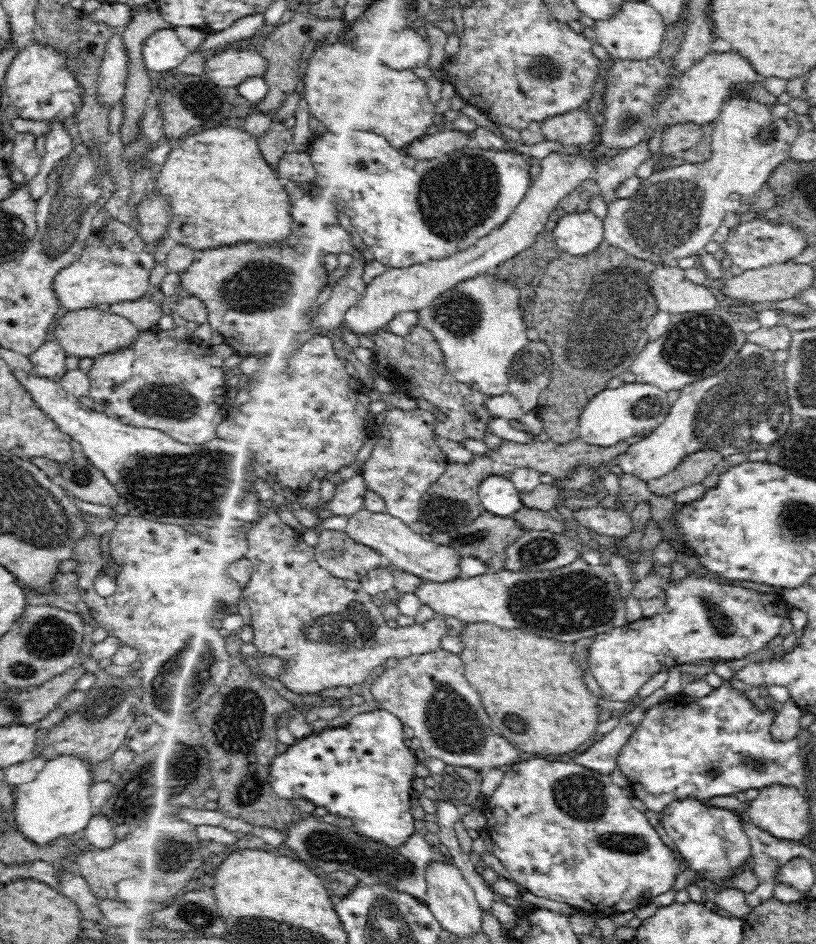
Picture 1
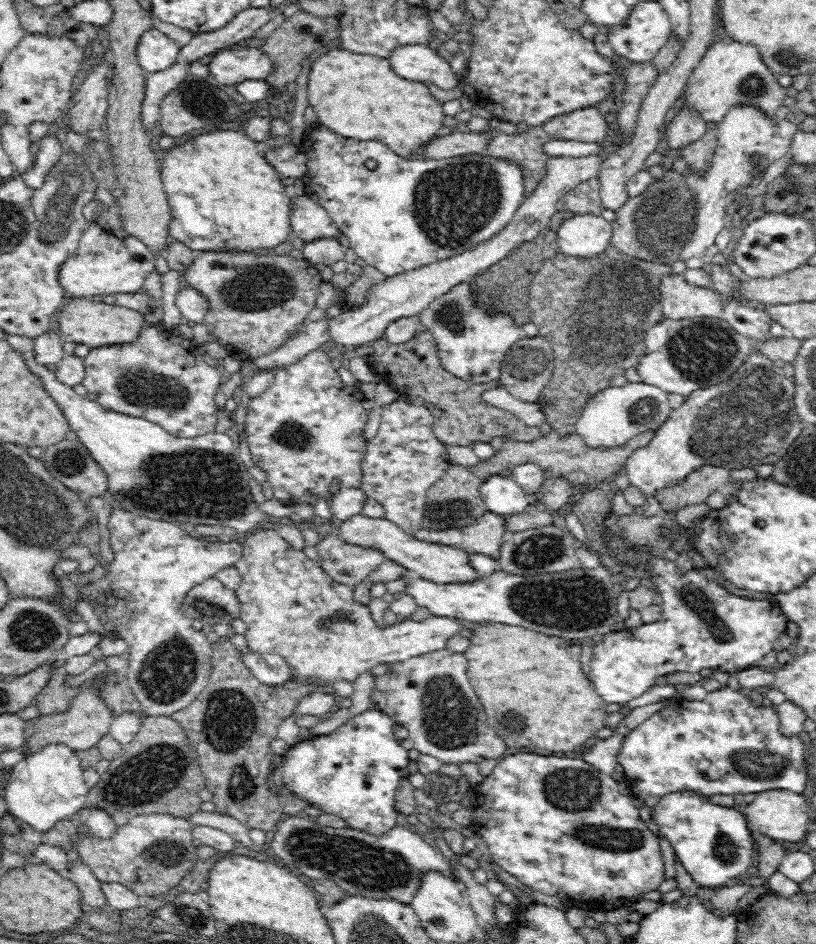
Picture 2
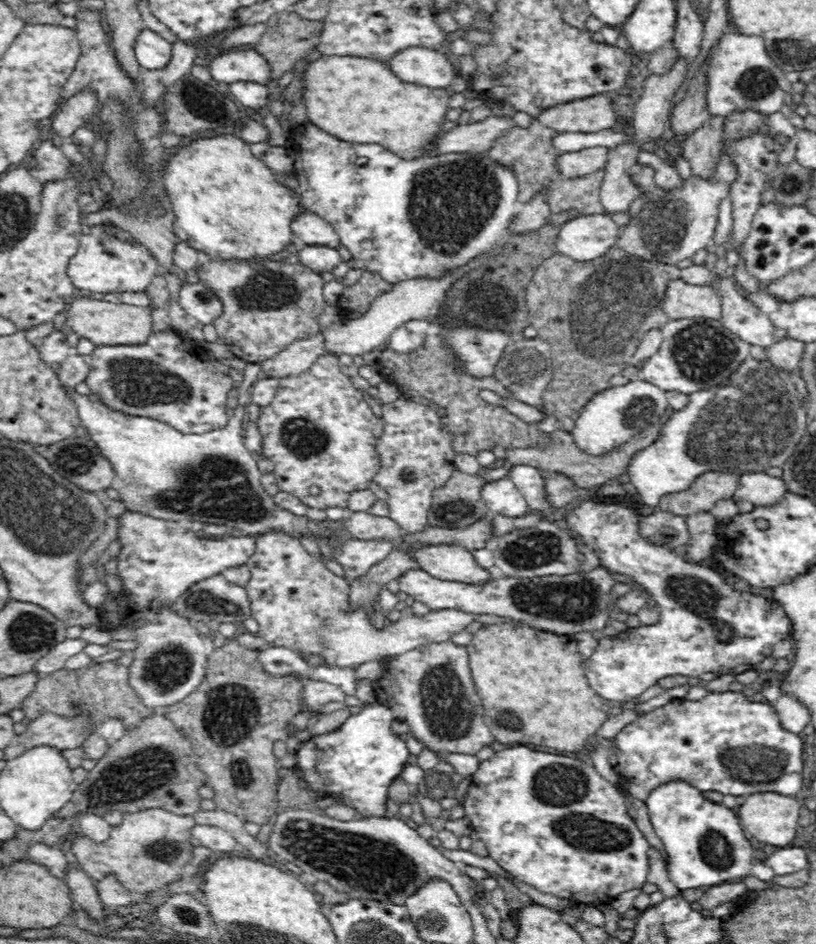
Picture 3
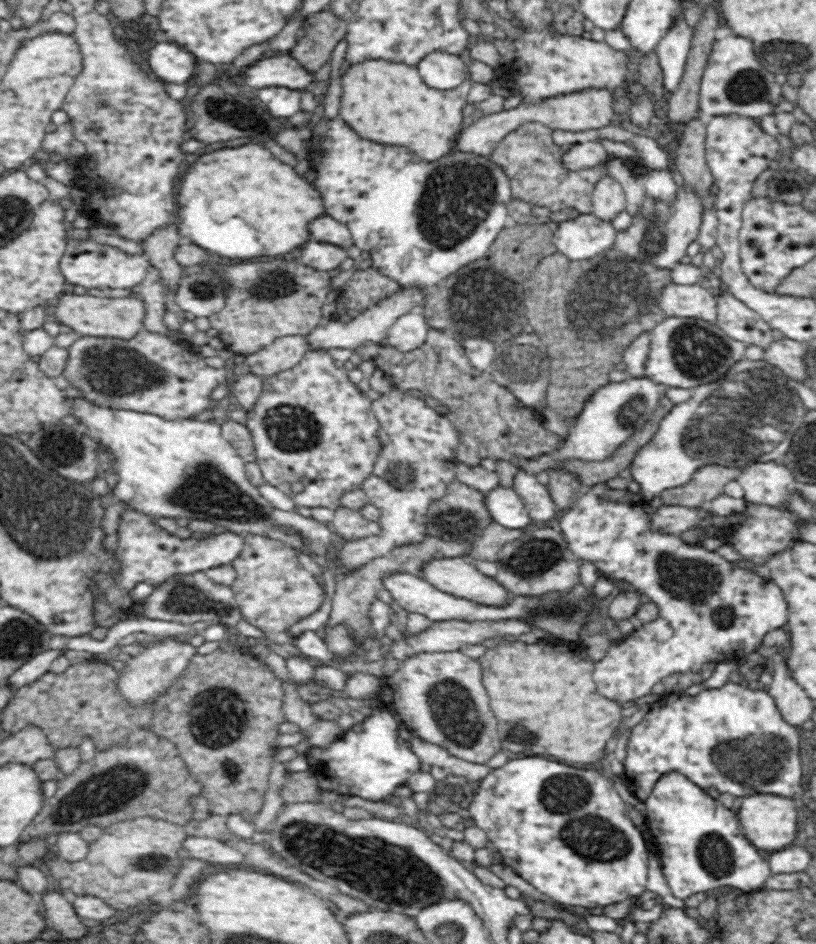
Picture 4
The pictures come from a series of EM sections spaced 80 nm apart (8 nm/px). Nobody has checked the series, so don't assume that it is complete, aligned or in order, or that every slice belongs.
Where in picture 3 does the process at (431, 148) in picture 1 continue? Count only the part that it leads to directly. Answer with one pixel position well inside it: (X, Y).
(477, 137)

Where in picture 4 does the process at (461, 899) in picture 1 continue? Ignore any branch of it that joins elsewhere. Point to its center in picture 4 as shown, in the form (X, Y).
(452, 925)

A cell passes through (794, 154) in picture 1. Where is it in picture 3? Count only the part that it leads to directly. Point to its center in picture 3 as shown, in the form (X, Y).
(812, 150)

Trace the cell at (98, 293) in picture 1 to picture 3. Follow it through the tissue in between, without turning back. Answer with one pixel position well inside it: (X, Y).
(104, 264)

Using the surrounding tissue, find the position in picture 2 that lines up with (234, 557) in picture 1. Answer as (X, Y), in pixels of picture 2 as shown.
(226, 563)

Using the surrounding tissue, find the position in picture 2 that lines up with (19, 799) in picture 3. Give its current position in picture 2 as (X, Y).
(26, 802)

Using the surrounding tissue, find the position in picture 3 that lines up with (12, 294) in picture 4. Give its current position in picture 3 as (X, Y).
(23, 299)

